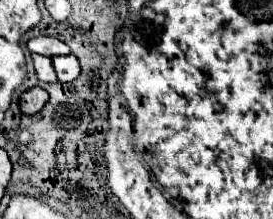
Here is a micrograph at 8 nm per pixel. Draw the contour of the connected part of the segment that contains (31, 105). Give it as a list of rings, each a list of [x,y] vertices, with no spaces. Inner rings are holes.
[[[33,87],[33,89],[29,89],[29,91],[25,91],[21,95],[19,105],[21,105],[21,111],[25,115],[35,115],[35,113],[39,113],[43,109],[43,105],[47,103],[47,99],[49,99],[49,95],[47,95],[45,89]]]

